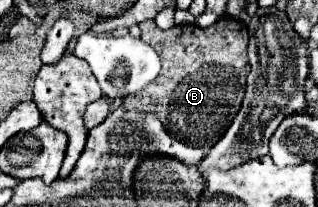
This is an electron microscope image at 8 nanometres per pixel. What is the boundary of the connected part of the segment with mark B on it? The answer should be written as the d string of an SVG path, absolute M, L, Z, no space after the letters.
M222 17L206 29L196 25L176 25L162 31L148 19L140 23L140 29L142 39L158 51L162 69L142 93L130 95L124 105L128 109L156 113L168 133L186 145L214 147L242 105L246 75L250 73L246 25L232 17Z

